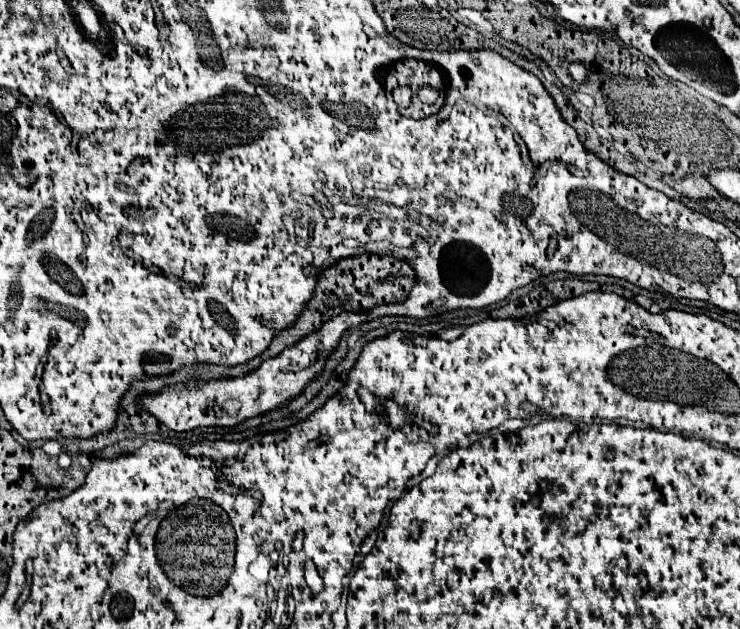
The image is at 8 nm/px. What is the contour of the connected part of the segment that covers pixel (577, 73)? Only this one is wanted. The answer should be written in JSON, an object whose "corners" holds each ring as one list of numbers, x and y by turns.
{"corners":[[572,63,569,66,569,73,578,84,584,84,587,80,587,69,582,63]]}

